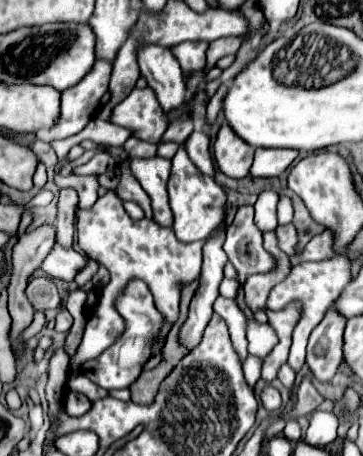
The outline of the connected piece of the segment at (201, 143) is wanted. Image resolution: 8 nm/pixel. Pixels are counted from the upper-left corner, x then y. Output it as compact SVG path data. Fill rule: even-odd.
M192 132L192 136L186 140L186 152L202 174L214 178L214 162L210 156L210 140L204 132Z

